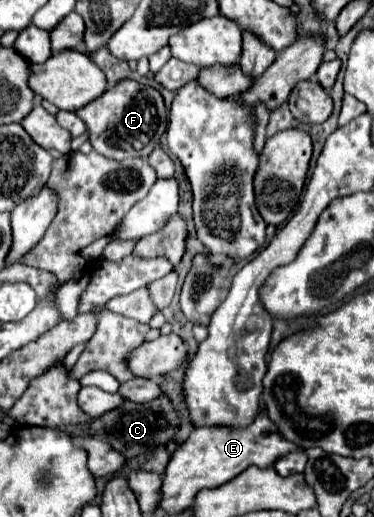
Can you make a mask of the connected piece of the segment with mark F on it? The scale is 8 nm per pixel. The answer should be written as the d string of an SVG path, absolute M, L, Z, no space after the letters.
M134 79L118 81L114 87L106 89L98 99L84 105L76 113L86 123L92 147L104 157L116 161L124 161L128 157L148 157L168 127L164 99L158 89Z

